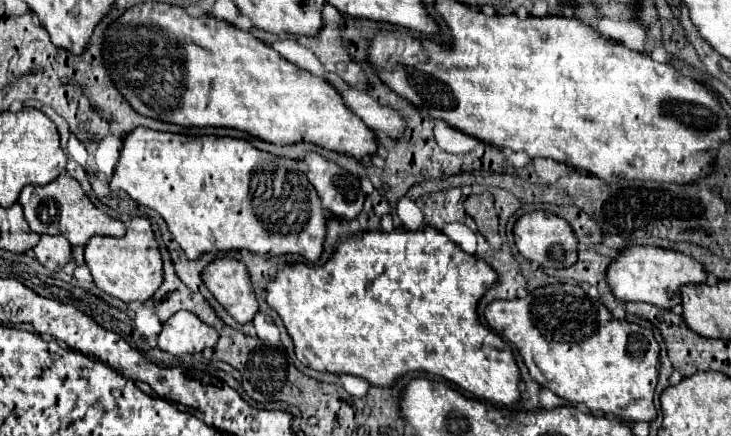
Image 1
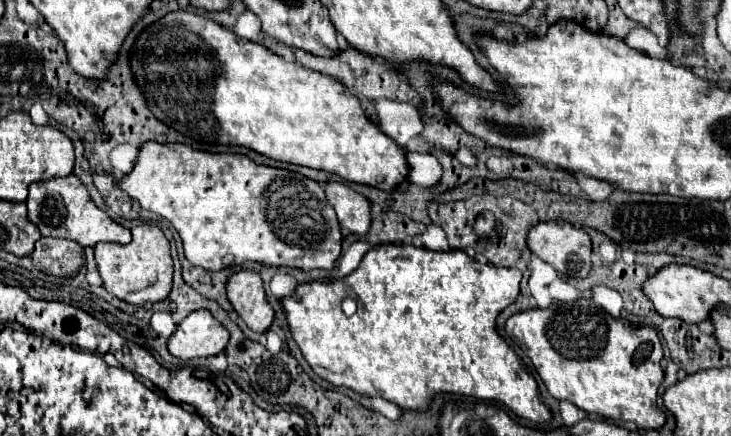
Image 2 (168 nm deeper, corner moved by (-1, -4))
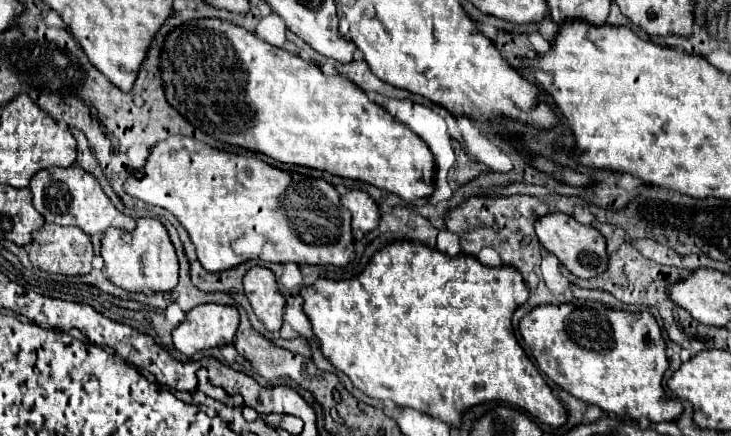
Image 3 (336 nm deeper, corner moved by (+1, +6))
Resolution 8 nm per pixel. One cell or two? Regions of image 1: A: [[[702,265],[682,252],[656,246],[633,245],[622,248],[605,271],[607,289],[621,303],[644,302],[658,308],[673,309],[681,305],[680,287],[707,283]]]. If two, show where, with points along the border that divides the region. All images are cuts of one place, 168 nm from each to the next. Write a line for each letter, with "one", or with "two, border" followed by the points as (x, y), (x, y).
A: one

